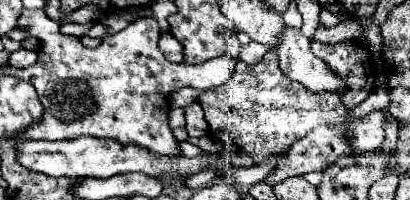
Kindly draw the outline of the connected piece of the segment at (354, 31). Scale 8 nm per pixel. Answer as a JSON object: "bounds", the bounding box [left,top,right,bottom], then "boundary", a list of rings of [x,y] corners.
{"bounds":[314,18,366,44],"boundary":[[[345,18],[345,21],[341,21],[336,27],[327,28],[320,25],[314,34],[314,40],[326,44],[351,41],[354,38],[360,40],[360,36],[364,36],[364,30],[366,30],[364,24],[358,24],[352,18]]]}

